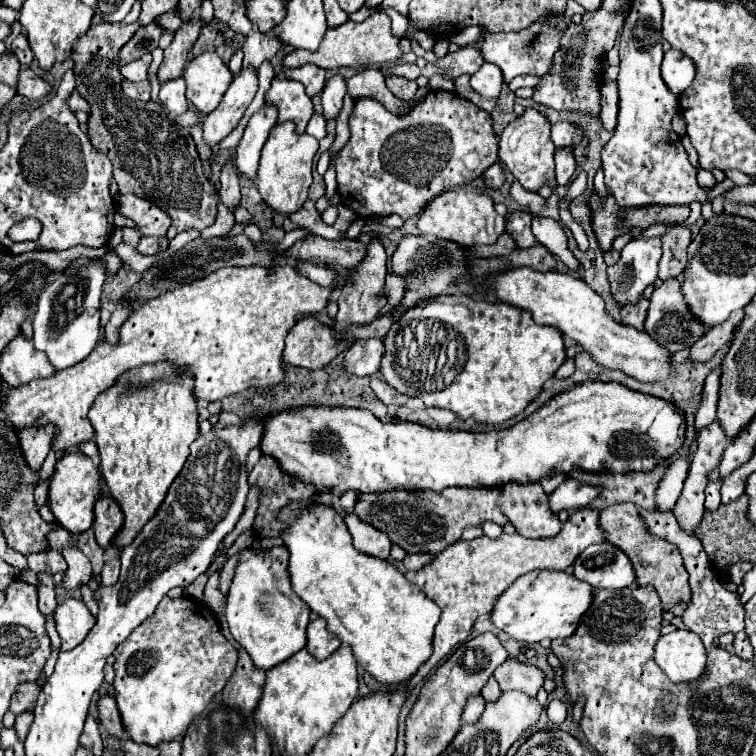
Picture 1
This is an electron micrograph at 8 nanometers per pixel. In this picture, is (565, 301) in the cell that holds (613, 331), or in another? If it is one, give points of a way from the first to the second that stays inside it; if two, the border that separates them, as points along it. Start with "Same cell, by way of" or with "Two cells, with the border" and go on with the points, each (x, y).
Same cell, by way of (589, 315)

